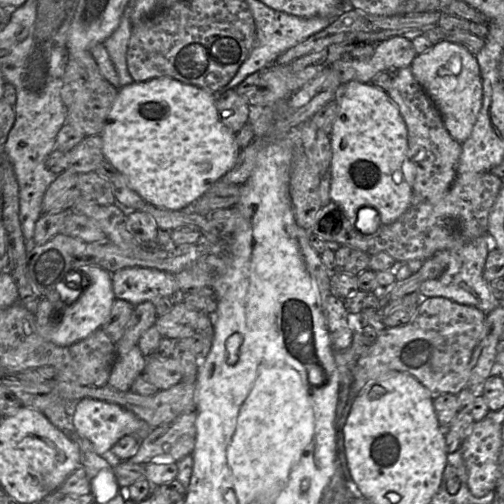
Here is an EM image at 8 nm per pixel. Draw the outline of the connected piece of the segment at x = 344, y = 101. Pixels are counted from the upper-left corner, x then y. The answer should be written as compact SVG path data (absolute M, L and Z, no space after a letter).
M356 80L347 82L341 86L341 95L337 97L338 113L335 118L332 131L330 133L332 159L330 165L331 185L330 198L332 202L339 204L342 207L344 215L356 227L356 219L361 208L370 207L377 210L379 214L380 225L388 225L399 218L411 205L413 199L413 184L416 177L416 167L411 159L408 157L408 131L406 124L399 112L398 107L389 97L387 91L384 91L372 83L363 83Z

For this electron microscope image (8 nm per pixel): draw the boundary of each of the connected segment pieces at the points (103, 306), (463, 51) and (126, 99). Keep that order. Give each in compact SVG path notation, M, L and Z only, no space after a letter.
M93 264L77 267L74 270L82 273L82 275L86 277L86 287L82 289L82 285L66 283L64 278L63 282L59 282L51 286L49 290L41 296L37 312L35 314L37 328L41 336L59 346L69 346L87 338L96 330L102 329L109 317L113 302L116 298L112 284L112 273Z
M441 40L417 54L410 68L416 81L439 110L449 134L462 144L471 135L482 106L482 80L475 55L460 44Z
M171 77L154 78L146 82L133 81L133 83L121 87L100 134L104 158L126 178L130 188L146 203L172 211L179 211L186 208L198 200L213 184L228 173L233 168L238 158L239 151L235 141L235 134L220 121L216 108L216 99L216 94L212 94L194 85L182 83Z

